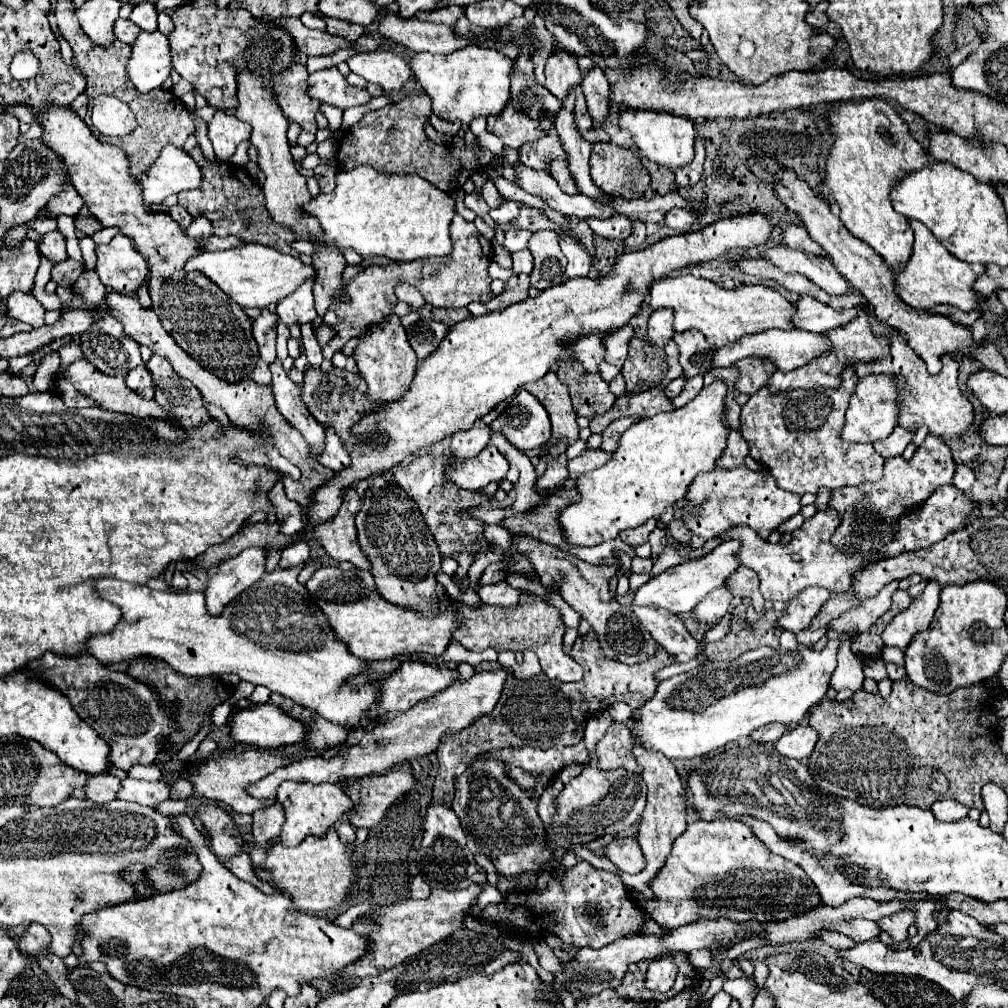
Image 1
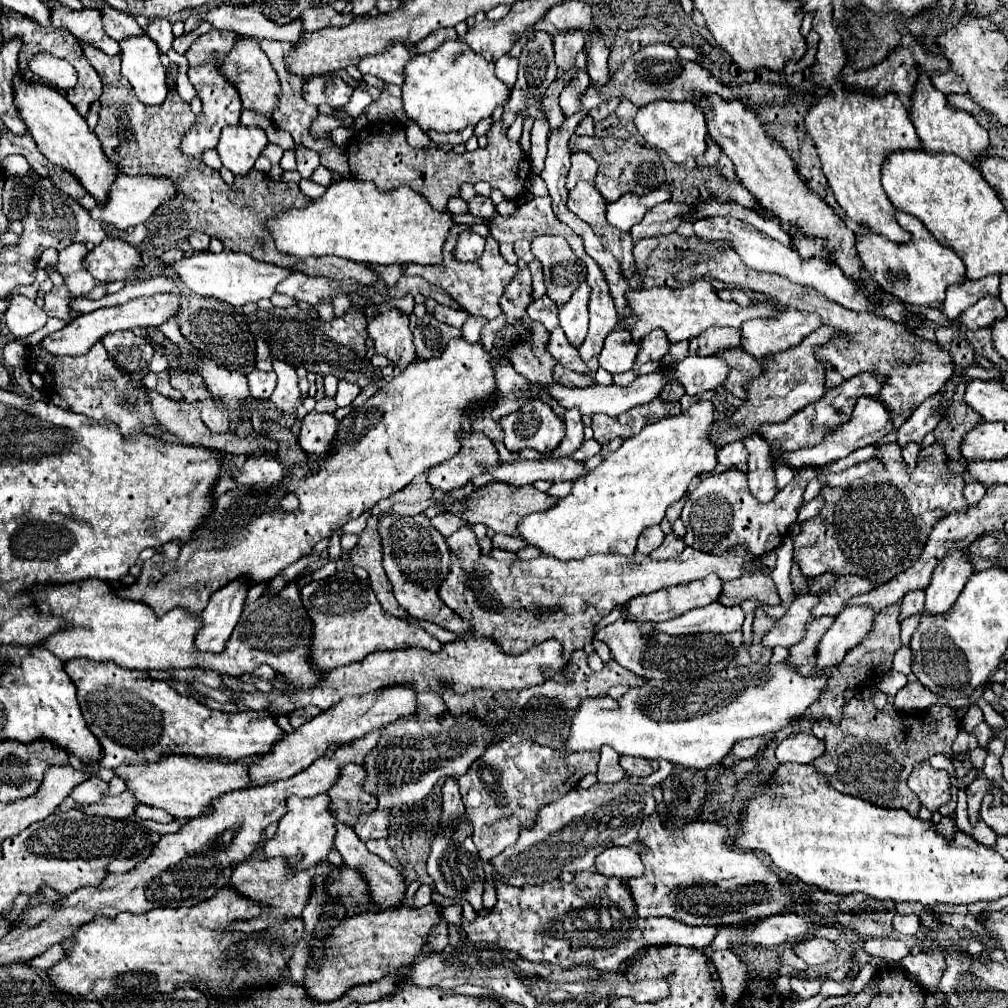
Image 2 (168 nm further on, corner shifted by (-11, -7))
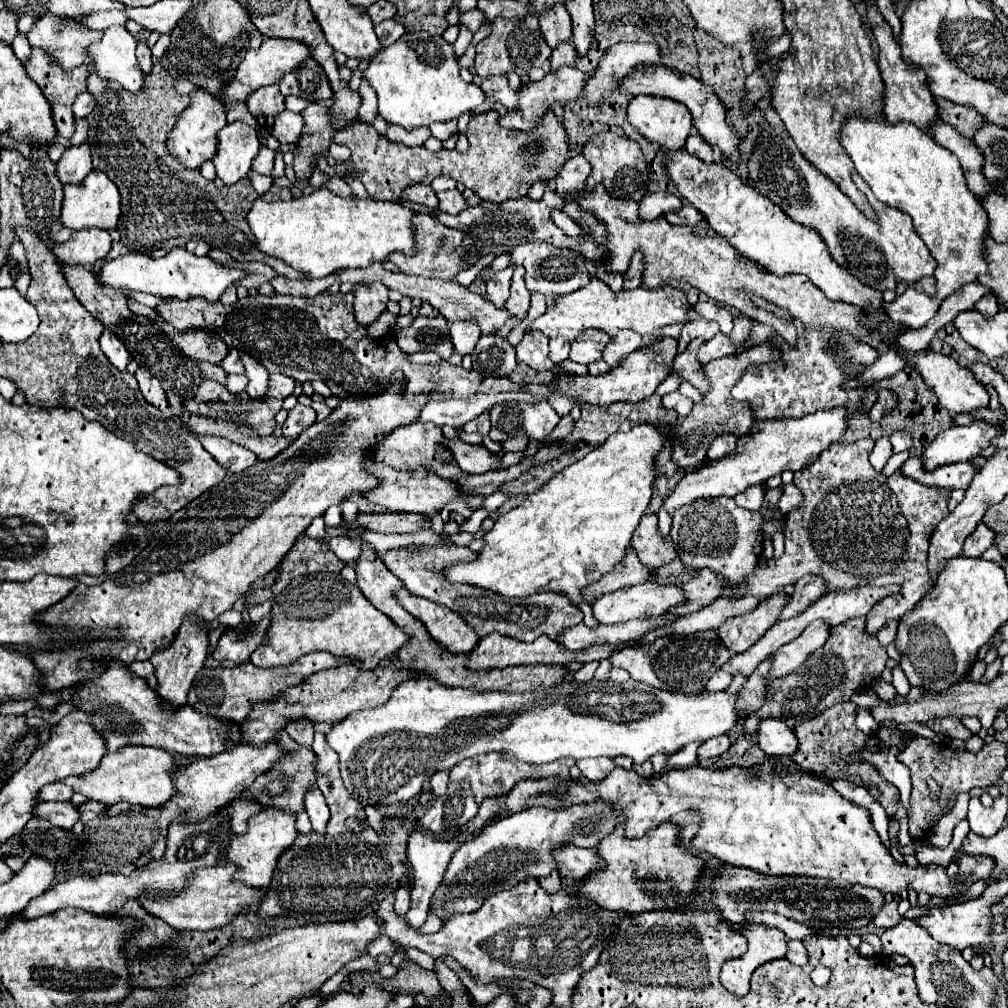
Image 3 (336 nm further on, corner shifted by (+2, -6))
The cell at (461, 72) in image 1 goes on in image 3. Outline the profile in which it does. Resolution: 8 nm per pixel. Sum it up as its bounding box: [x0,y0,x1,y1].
[364,32,484,130]

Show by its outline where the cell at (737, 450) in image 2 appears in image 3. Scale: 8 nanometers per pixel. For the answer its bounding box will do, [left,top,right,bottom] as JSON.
[708,432,736,460]

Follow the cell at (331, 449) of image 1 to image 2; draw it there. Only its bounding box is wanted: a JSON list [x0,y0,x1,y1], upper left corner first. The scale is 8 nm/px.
[299,411,339,457]

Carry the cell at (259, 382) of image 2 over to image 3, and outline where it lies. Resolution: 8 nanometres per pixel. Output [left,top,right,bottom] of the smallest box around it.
[226,374,248,394]

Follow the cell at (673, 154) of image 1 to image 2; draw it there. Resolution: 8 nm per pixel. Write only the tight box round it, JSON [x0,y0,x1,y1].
[635,101,707,165]

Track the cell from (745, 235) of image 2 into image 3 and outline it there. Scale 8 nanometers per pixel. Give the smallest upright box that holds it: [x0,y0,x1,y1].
[840,116,988,328]

